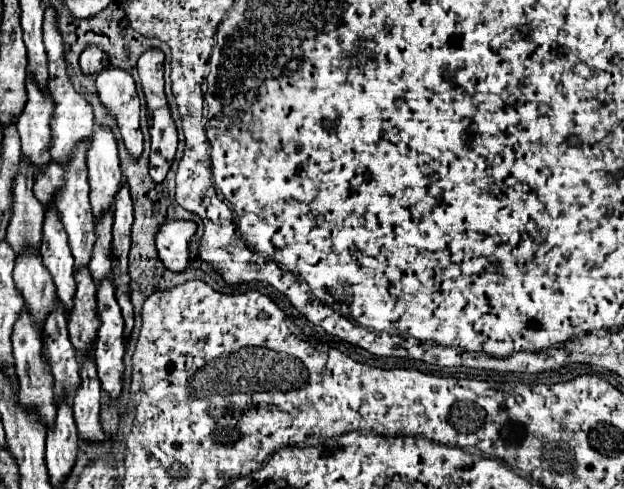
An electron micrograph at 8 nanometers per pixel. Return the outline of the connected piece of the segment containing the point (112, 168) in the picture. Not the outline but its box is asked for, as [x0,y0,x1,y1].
[88,128,122,218]

